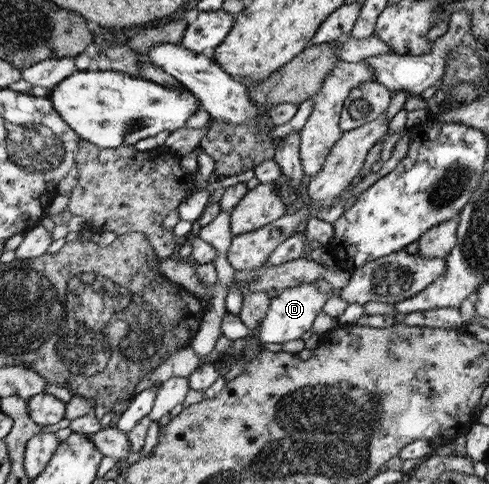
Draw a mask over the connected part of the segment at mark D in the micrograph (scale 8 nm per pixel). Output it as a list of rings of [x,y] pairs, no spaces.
[[[313,283],[296,285],[278,292],[278,296],[271,298],[270,306],[266,311],[264,320],[258,325],[258,336],[263,343],[273,342],[274,344],[284,344],[290,340],[298,340],[304,332],[311,329],[316,316],[322,312],[324,304],[328,298],[332,298],[334,292],[328,293],[320,291]]]

